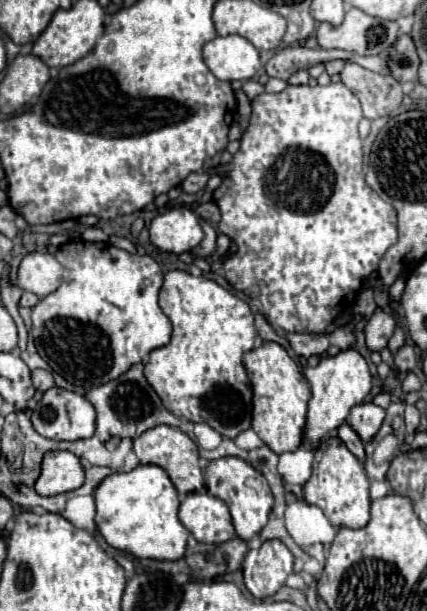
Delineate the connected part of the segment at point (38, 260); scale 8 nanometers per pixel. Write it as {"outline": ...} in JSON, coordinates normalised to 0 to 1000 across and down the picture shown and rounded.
{"outline":[[[77,411],[63,414],[44,434],[40,466],[54,476],[73,476],[101,489],[115,480],[133,476],[143,453],[148,453],[148,437],[124,417]]]}

